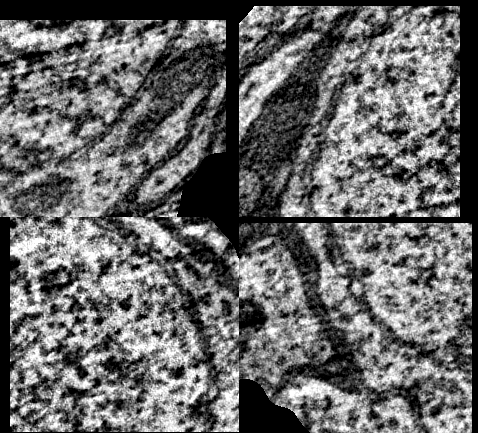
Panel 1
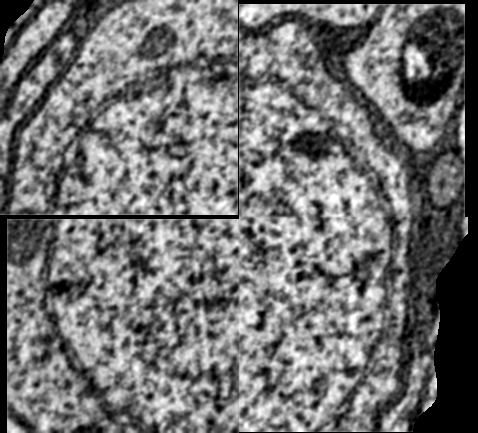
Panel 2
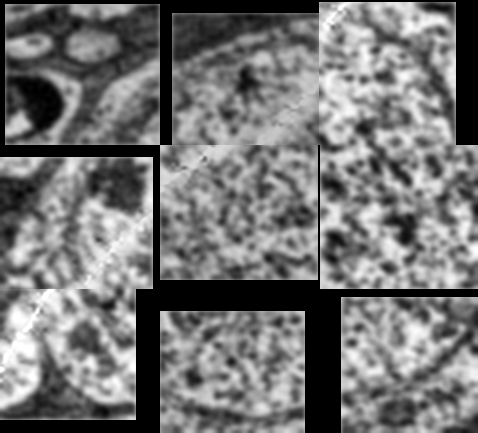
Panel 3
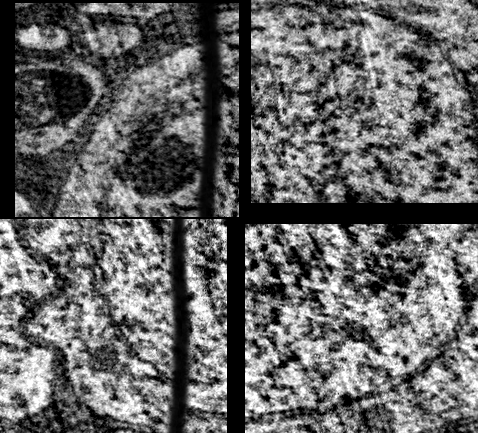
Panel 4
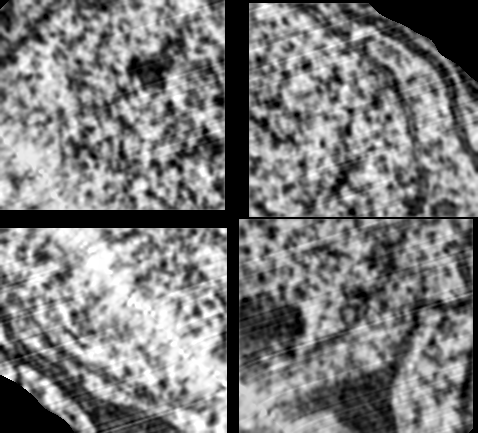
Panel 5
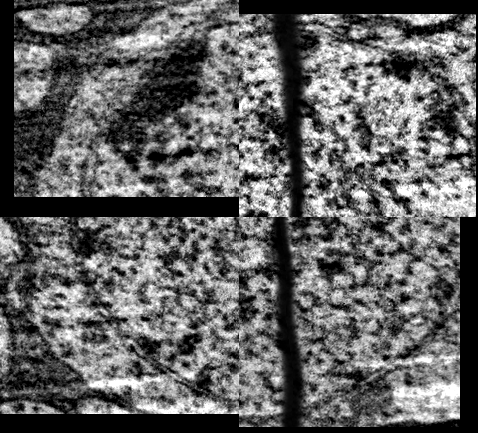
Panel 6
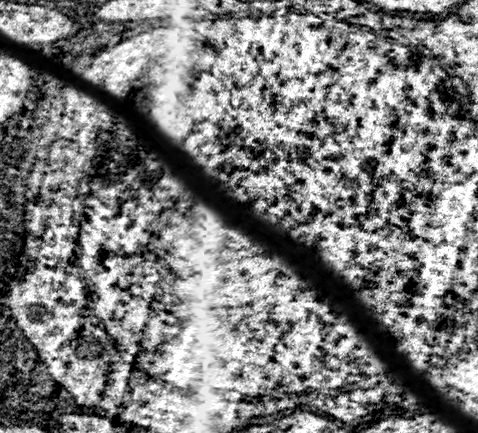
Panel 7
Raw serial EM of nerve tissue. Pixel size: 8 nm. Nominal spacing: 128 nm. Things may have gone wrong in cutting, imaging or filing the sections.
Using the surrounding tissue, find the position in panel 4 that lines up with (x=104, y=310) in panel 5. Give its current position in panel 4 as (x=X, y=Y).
(x=276, y=55)

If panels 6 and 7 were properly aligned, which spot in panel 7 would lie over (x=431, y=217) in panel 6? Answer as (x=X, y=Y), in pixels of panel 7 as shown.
(x=449, y=234)

